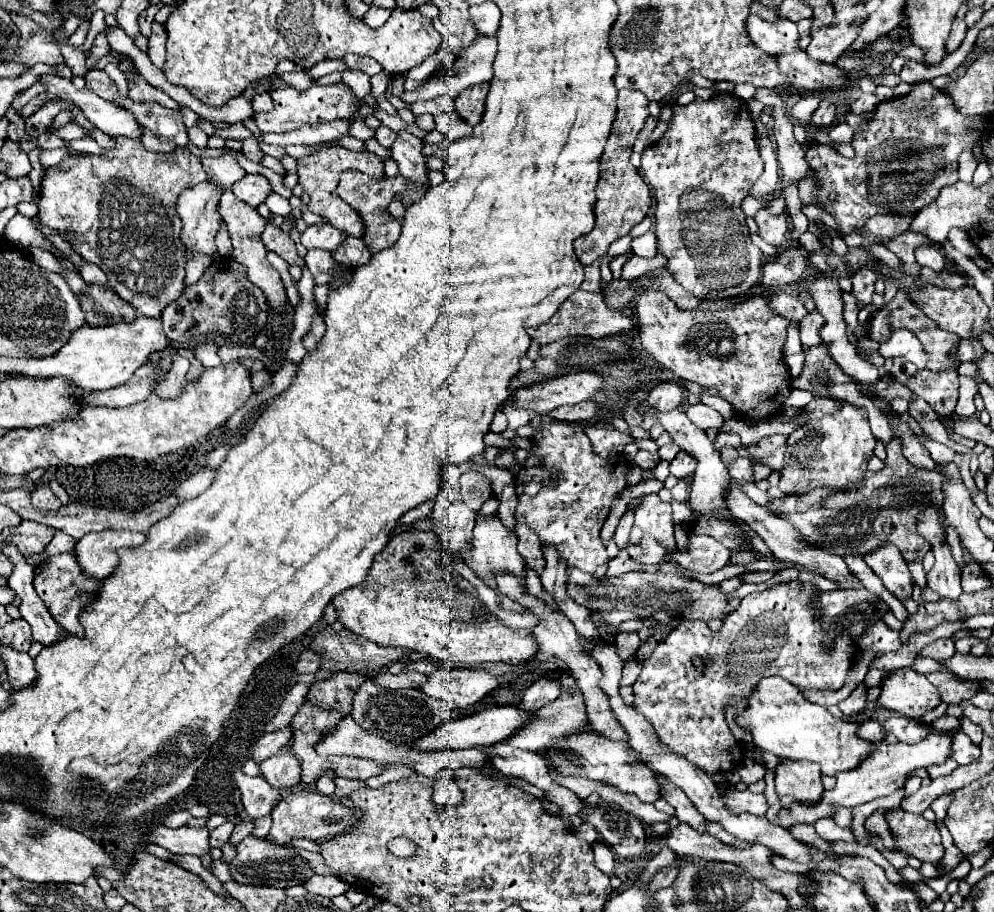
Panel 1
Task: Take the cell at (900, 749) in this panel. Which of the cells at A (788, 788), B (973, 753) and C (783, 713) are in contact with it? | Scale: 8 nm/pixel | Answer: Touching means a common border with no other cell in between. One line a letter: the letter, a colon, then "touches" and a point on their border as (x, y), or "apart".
A: touches (811, 804)
B: touches (951, 744)
C: touches (852, 768)

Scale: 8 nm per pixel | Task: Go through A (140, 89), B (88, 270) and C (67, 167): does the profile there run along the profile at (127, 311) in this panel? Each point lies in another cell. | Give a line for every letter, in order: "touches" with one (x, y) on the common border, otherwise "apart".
A: apart
B: touches (101, 285)
C: touches (125, 300)

